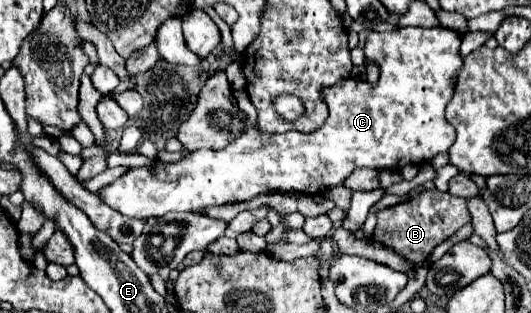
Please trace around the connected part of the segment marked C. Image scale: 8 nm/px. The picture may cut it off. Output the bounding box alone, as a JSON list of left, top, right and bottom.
[97,27,463,219]

